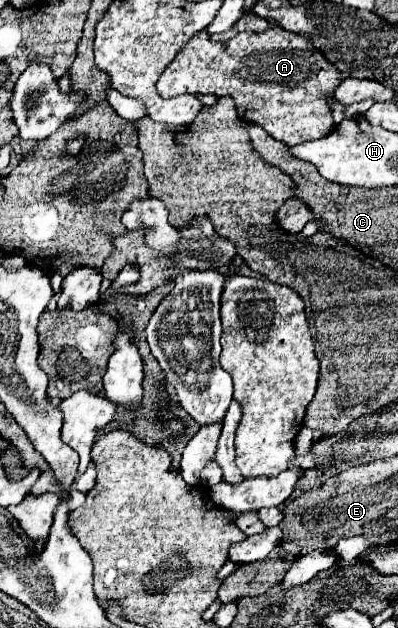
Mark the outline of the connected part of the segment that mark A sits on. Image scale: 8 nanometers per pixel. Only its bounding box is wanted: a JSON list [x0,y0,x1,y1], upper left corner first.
[156,24,341,146]

